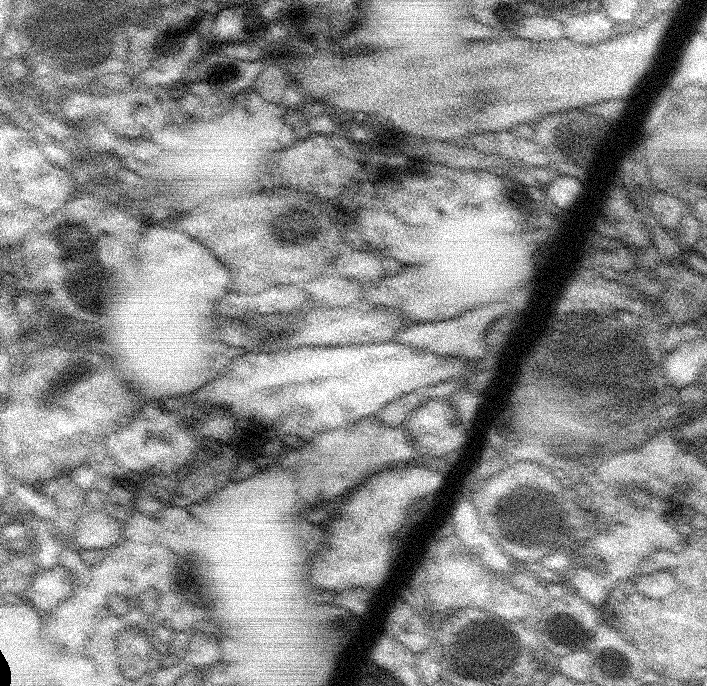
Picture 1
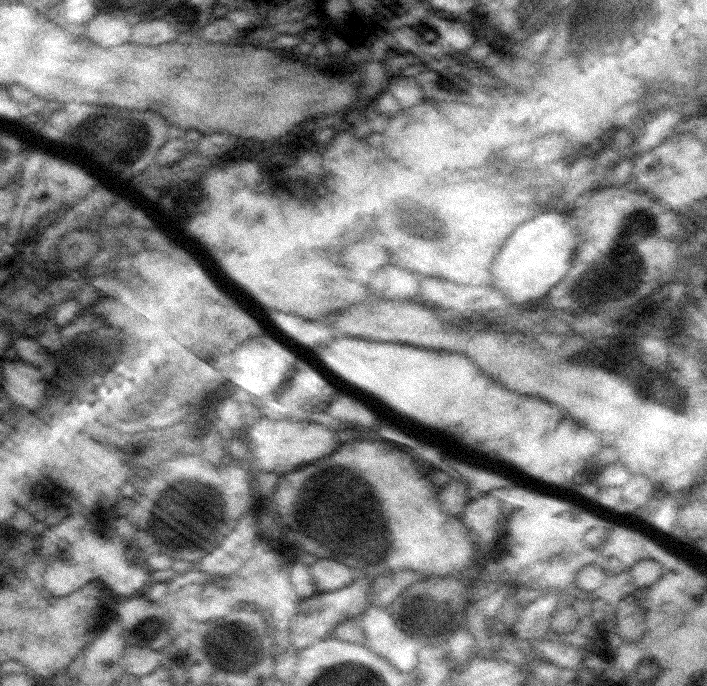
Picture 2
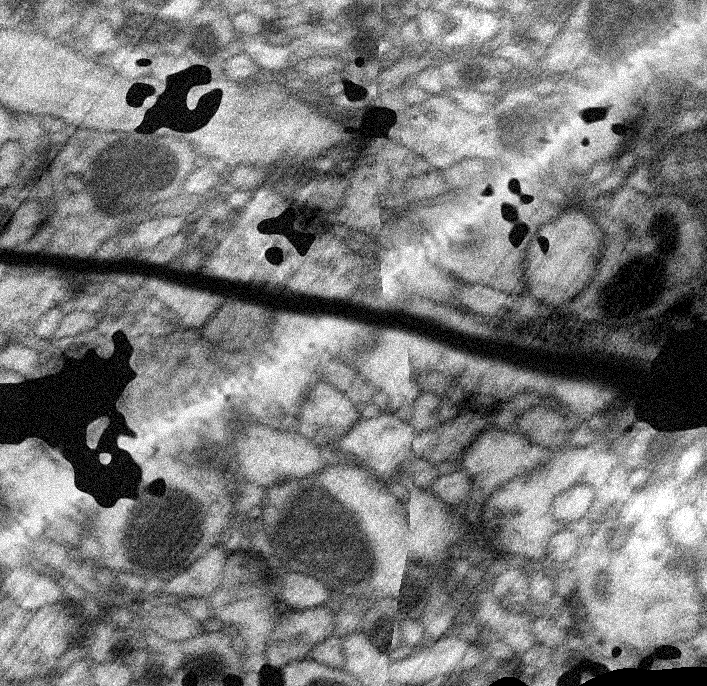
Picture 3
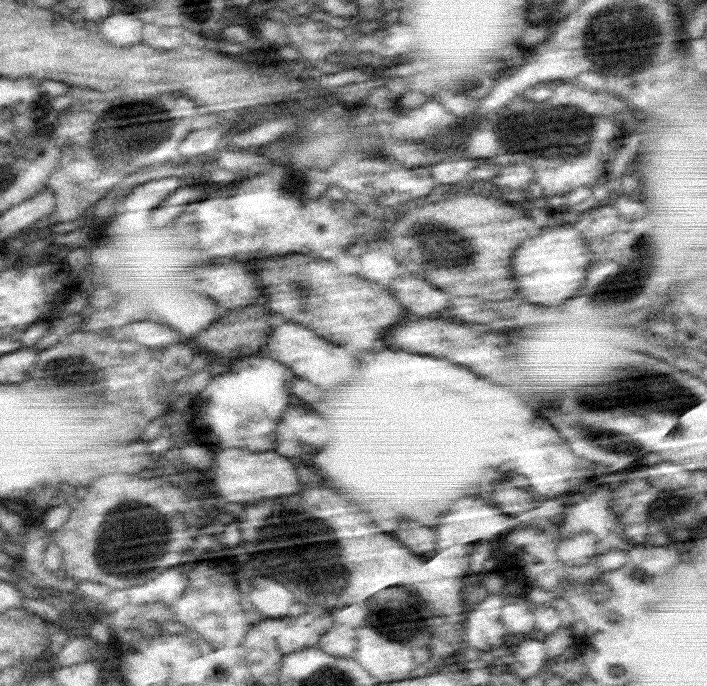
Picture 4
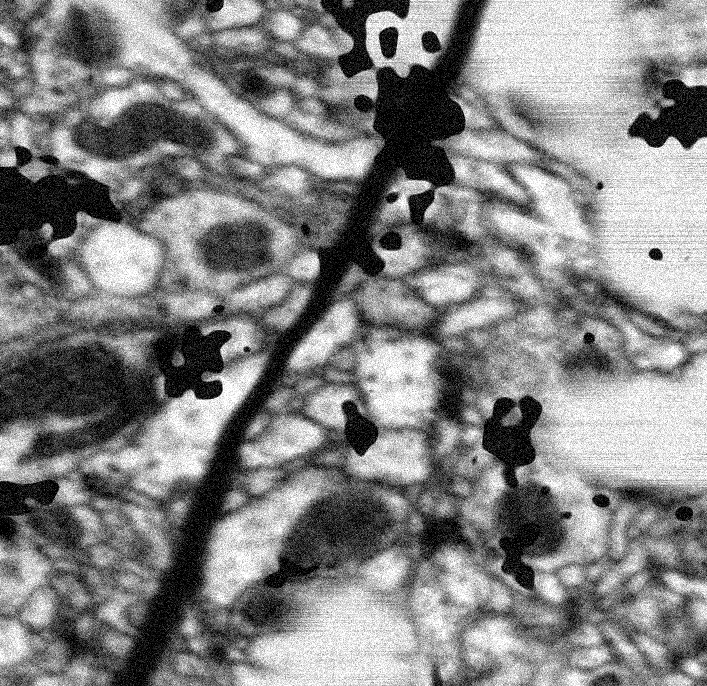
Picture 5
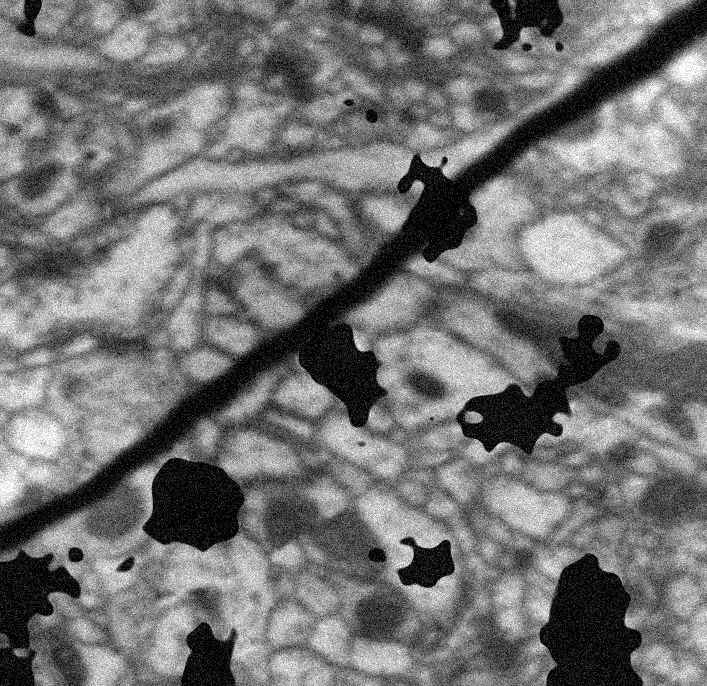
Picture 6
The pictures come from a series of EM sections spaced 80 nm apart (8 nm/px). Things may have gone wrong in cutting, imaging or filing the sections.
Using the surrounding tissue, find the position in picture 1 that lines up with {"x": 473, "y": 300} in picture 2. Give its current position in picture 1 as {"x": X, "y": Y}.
{"x": 234, "y": 308}

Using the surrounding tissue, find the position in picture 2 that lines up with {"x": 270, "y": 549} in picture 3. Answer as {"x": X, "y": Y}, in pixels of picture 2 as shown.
{"x": 294, "y": 534}

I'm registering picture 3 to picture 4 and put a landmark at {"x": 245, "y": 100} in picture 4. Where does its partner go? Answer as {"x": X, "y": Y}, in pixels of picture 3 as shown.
{"x": 251, "y": 135}

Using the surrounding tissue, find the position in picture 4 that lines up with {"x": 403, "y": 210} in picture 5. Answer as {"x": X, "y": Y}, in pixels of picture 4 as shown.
{"x": 233, "y": 242}

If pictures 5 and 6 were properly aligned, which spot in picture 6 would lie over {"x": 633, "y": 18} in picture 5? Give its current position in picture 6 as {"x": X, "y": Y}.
{"x": 66, "y": 40}

